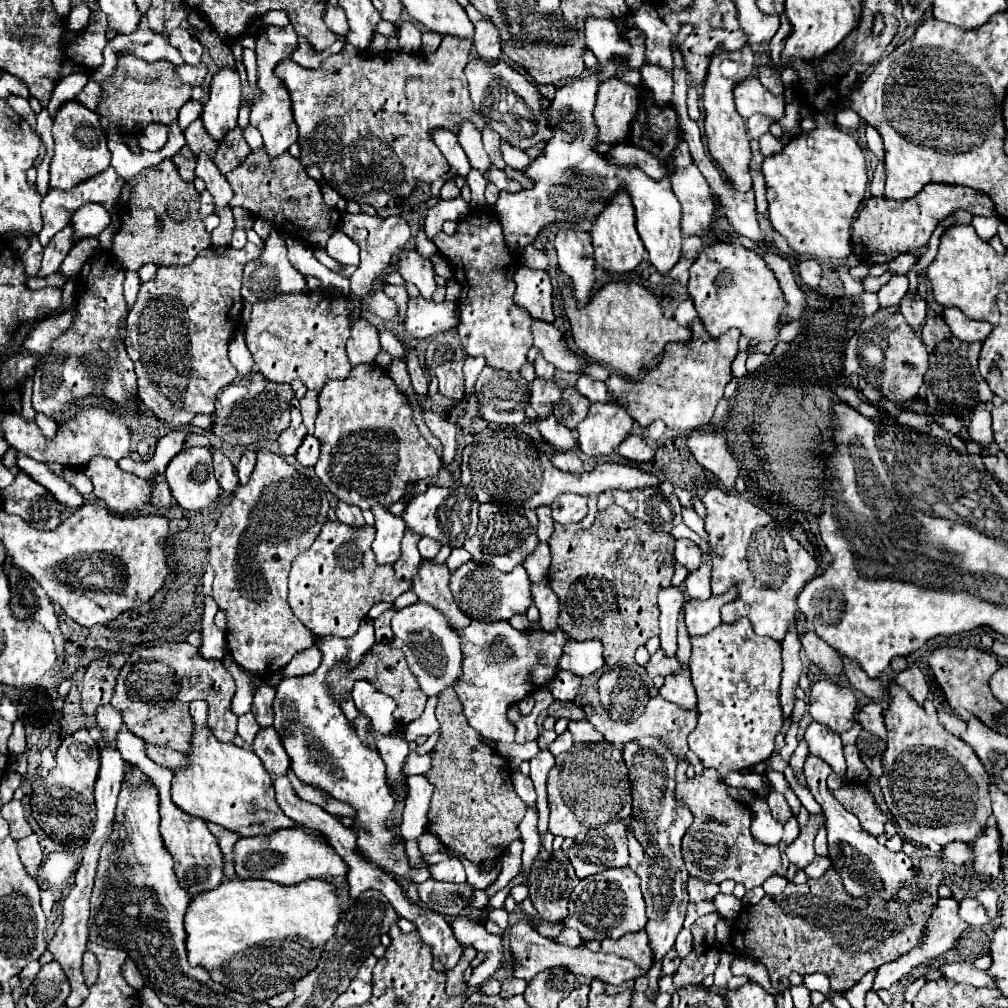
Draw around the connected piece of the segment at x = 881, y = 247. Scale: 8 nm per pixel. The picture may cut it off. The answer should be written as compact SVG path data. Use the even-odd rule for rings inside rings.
M929 183L929 185L925 185L925 189L919 195L915 195L913 199L907 199L907 201L869 197L865 207L861 209L861 213L853 222L853 253L863 263L869 263L869 265L889 263L901 253L925 247L931 233L939 225L939 221L949 217L949 213L955 213L957 209L969 211L973 215L983 215L983 217L995 215L995 207L985 193L977 193L977 191L973 191L969 187L961 187L961 185Z

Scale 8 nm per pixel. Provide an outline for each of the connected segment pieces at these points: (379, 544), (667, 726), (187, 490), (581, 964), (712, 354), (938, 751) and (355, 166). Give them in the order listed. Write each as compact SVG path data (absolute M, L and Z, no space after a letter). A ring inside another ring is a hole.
M373 505L371 507L375 515L375 541L373 541L373 553L377 557L379 565L393 565L401 551L401 537L405 533L405 523L401 517L395 517L387 507Z
M591 683L591 685L585 687L581 709L587 713L587 719L603 733L605 741L619 745L619 743L625 743L625 741L631 741L631 739L641 739L641 737L647 737L647 735L649 735L649 737L657 737L657 739L665 741L665 743L669 745L669 749L673 749L673 753L677 753L679 759L685 757L685 753L689 751L685 737L687 737L687 735L695 729L695 725L697 725L697 721L695 721L695 719L697 719L697 711L695 711L695 709L693 709L693 711L685 711L685 709L677 707L675 703L665 701L665 699L659 697L659 695L653 697L653 699L649 699L649 703L645 705L645 713L639 715L637 719L633 719L633 721L613 721L613 719L609 717L607 709L605 709L605 707L601 705L601 701L599 701L599 693L597 693L597 685L595 685L595 683Z
M193 447L175 455L165 471L173 499L189 511L207 507L219 497L219 483L213 475L211 451Z
M517 921L511 925L509 947L511 947L511 955L513 955L513 977L525 979L525 981L531 981L537 973L551 969L551 967L567 967L575 975L583 975L583 977L591 977L591 979L597 977L603 983L611 983L611 985L621 985L623 981L631 981L631 979L645 975L645 971L639 969L637 965L633 965L633 961L629 961L629 959L623 959L617 955L607 955L601 951L591 953L587 947L577 949L577 947L557 945L555 941L541 937L527 921Z
M695 319L689 329L691 341L667 343L663 351L665 357L643 379L633 381L617 373L611 373L607 379L609 391L641 427L649 427L655 419L661 419L667 429L681 431L695 431L709 425L717 401L723 397L723 389L733 377L731 363L739 353L739 329L729 329L719 337L711 337L699 319Z
M889 685L891 701L885 711L887 751L883 777L879 779L885 803L893 813L905 839L917 845L947 845L951 841L971 843L991 817L989 773L973 749L931 719L905 689Z
M443 35L439 49L429 55L407 55L401 51L375 55L373 51L359 51L345 45L341 53L331 55L317 71L303 69L293 61L283 61L277 67L277 75L281 75L293 101L293 115L299 127L301 163L317 165L323 171L325 183L339 191L345 201L355 201L359 205L367 203L377 211L387 207L391 199L397 201L411 195L411 191L417 189L417 179L433 183L447 175L449 165L435 147L431 131L443 127L457 133L463 119L473 113L463 73L471 55L471 45L473 39L453 35Z

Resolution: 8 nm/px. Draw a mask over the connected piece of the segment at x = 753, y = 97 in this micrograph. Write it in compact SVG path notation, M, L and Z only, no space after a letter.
M747 77L745 81L737 83L733 89L735 95L735 105L737 105L737 113L743 119L749 119L751 115L759 113L765 115L769 119L779 121L781 115L785 113L785 101L783 95L775 97L773 93L769 93L757 77Z

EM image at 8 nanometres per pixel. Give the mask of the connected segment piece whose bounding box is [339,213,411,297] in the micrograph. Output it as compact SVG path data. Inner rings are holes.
M345 213L343 219L341 219L341 225L339 225L341 231L345 231L347 237L351 237L359 249L361 249L361 265L359 269L351 275L349 283L351 283L351 291L359 297L367 297L371 291L373 291L373 285L375 285L375 279L379 279L389 267L391 267L391 257L393 253L401 251L407 241L411 239L411 229L407 225L405 219L397 217L397 215L391 215L391 217L369 217L365 213L359 213L359 215L349 215Z

